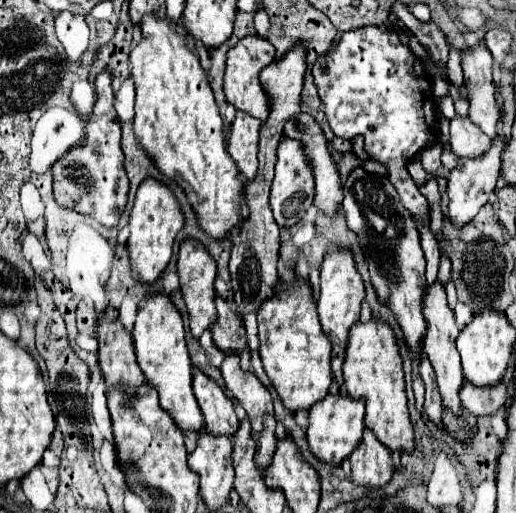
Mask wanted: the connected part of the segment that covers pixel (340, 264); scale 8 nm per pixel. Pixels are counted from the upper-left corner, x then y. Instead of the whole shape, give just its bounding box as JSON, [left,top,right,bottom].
[318,247,364,385]

